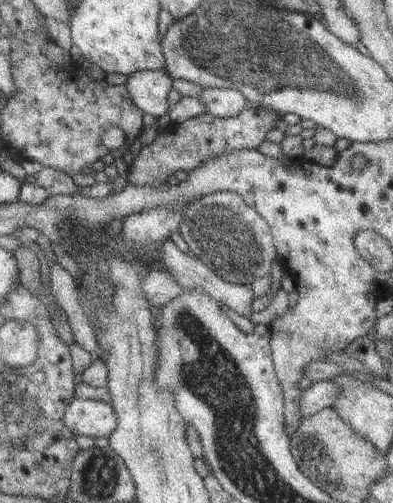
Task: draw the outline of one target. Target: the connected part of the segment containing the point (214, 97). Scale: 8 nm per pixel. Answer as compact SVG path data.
M204 88L198 99L205 105L206 113L218 118L236 117L250 106L237 89Z

